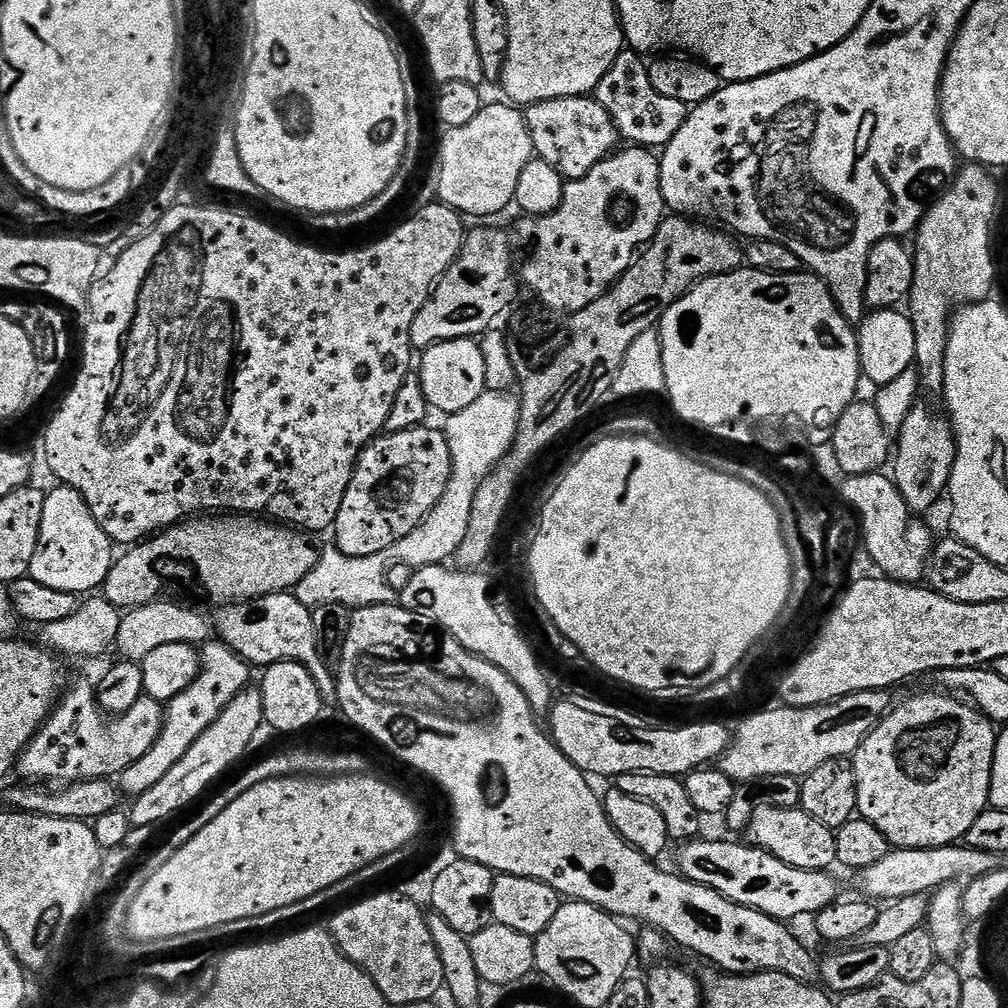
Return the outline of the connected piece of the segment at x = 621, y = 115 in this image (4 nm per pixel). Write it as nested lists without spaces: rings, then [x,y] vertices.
[[[635,50],[622,51],[614,58],[614,66],[610,66],[598,82],[594,99],[610,114],[616,129],[629,145],[649,150],[663,149],[682,122],[686,122],[690,111],[689,105],[678,102],[678,98],[666,98],[666,94],[654,90],[645,57]]]

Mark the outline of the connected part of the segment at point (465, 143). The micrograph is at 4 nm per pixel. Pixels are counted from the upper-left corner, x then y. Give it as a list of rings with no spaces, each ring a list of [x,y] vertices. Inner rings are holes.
[[[511,103],[488,104],[481,107],[478,118],[466,122],[466,126],[447,129],[440,144],[440,173],[436,176],[436,192],[439,203],[450,206],[465,217],[492,216],[511,205],[516,199],[518,178],[522,170],[533,160],[532,139],[530,130],[524,121],[524,113]]]

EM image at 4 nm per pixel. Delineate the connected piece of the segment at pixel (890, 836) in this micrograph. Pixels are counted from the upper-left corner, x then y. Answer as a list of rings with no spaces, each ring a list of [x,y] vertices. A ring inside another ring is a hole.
[[[935,691],[920,692],[902,701],[897,708],[895,705],[869,732],[851,761],[856,771],[859,819],[874,822],[886,834],[889,845],[896,848],[944,848],[963,841],[970,826],[989,807],[997,725],[967,699]]]

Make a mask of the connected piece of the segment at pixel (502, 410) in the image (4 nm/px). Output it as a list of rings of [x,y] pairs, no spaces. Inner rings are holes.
[[[484,391],[466,410],[458,410],[447,417],[442,431],[450,446],[452,473],[438,503],[410,534],[394,546],[378,554],[347,556],[336,545],[330,544],[321,551],[320,560],[311,572],[296,585],[294,594],[308,607],[330,601],[353,607],[366,604],[393,603],[396,592],[386,582],[386,570],[391,564],[409,564],[409,569],[424,568],[427,564],[444,564],[455,557],[458,546],[466,538],[474,494],[481,481],[495,468],[498,461],[512,449],[516,437],[516,419],[520,416],[520,402],[508,392]]]

